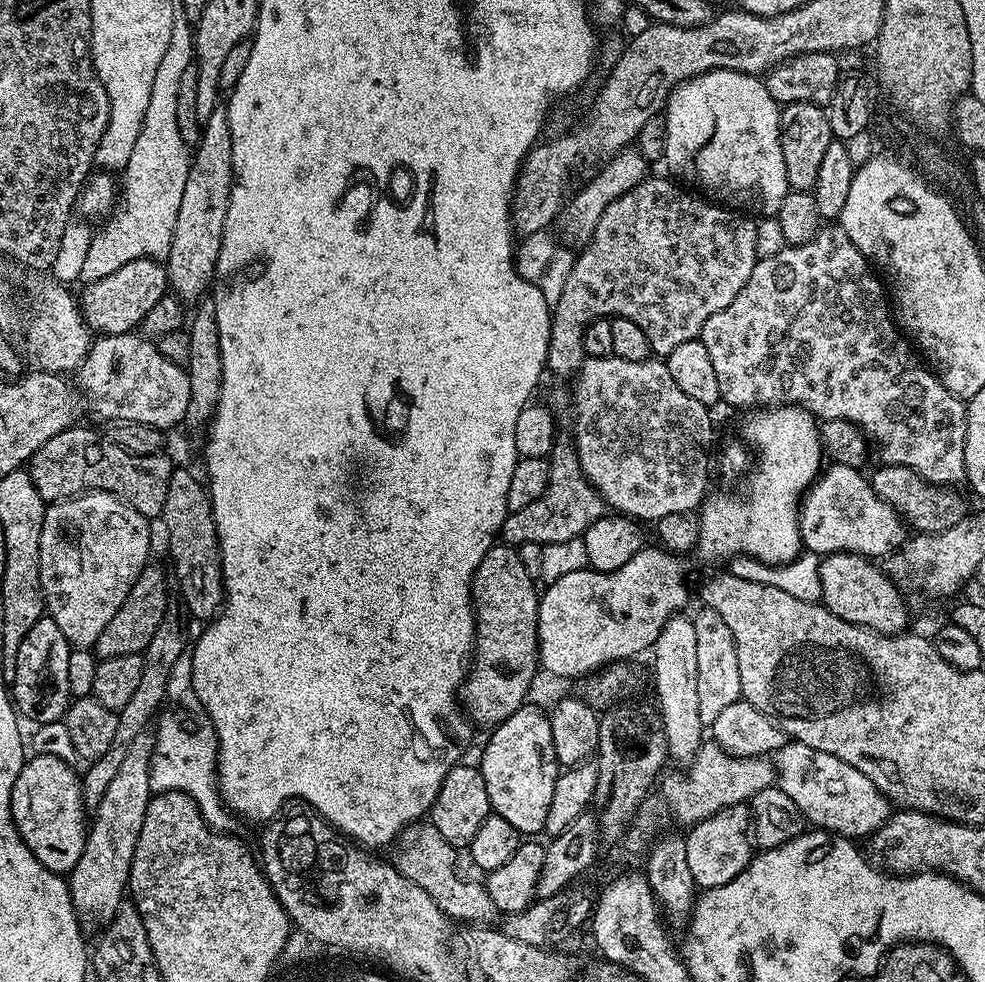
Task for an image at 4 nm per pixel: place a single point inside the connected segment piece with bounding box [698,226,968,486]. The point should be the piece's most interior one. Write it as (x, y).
(811, 328)

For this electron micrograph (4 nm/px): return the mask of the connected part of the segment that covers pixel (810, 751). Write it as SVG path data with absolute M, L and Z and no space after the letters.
M786 742L774 754L774 763L778 787L790 794L794 806L798 806L809 825L838 836L868 838L887 822L890 815L888 797L876 789L862 770L842 762L842 758L814 750L814 746Z

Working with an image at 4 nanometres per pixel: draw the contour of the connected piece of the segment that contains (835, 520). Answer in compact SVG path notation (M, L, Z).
M829 463L804 493L800 502L800 542L807 551L821 558L834 552L857 552L867 558L880 558L876 556L887 557L904 543L904 517L874 494L872 481L864 474L859 468Z

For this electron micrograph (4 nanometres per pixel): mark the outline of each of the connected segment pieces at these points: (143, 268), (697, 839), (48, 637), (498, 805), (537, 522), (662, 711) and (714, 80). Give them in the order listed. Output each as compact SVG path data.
M149 256L146 258L134 258L134 262L126 262L126 266L118 266L118 270L114 270L114 274L106 274L106 278L98 278L93 284L84 284L82 290L84 293L79 293L78 303L80 312L84 315L84 321L88 323L89 328L93 333L103 334L105 336L113 336L114 334L126 334L127 332L136 332L139 329L141 322L146 318L146 314L150 314L150 310L164 296L169 295L168 287L168 269L159 260L152 260Z
M736 804L732 808L724 808L718 814L703 820L701 824L691 825L690 831L684 836L686 842L686 862L690 865L690 874L694 878L697 889L707 890L719 888L730 882L751 862L754 855L754 845L750 835L750 812L744 804Z
M47 614L41 616L38 622L34 622L34 626L30 626L30 630L26 630L26 638L22 638L22 646L18 646L18 654L14 657L16 669L13 670L12 676L10 675L12 703L17 713L25 721L27 721L26 719L33 720L33 725L36 726L63 721L64 713L67 712L69 703L73 699L69 677L72 649L73 645L68 643L66 634L62 634L58 622L54 622L52 617Z
M525 702L521 708L514 710L514 714L510 714L510 718L491 729L492 737L485 742L484 753L478 761L492 812L506 818L510 826L522 834L544 832L546 814L550 814L550 798L554 798L554 782L558 775L549 713L532 703Z
M557 435L552 453L546 459L546 494L542 494L538 502L530 502L530 506L522 506L522 510L508 513L500 527L500 536L505 544L519 546L526 542L538 542L545 545L575 540L583 537L585 530L606 514L604 500L596 487L584 476L571 435Z
M684 615L671 616L650 649L651 655L656 655L652 660L655 707L666 734L669 757L677 760L680 766L691 764L706 740L706 725L698 714L698 641L694 635L693 617Z
M710 70L701 76L695 76L689 80L677 83L668 96L666 111L663 113L664 129L666 130L666 146L662 157L663 163L668 163L668 168L673 177L681 178L685 176L688 180L693 180L696 184L704 187L703 195L716 202L723 202L725 205L735 205L735 200L741 200L744 204L749 204L759 215L764 218L772 218L777 215L779 207L782 206L783 199L790 191L788 179L786 178L786 162L782 159L782 142L780 141L780 109L774 98L770 98L770 90L766 90L763 79L760 76L751 76L745 72L735 72L734 70Z

